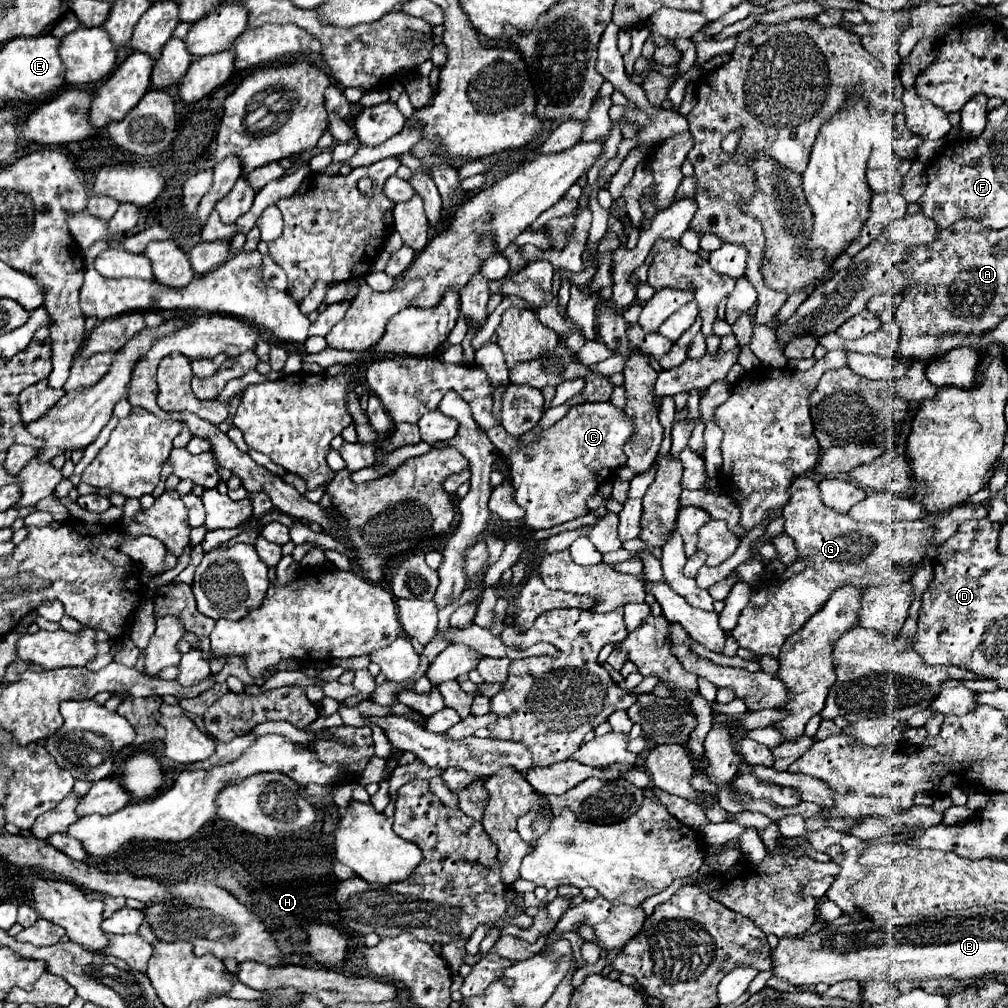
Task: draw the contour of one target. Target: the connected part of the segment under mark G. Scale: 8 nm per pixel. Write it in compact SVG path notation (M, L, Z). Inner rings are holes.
M798 477L790 485L790 501L784 507L784 533L788 533L798 549L798 557L808 557L810 567L784 581L768 605L756 609L748 605L732 629L732 637L740 647L756 655L778 659L782 643L800 631L804 623L824 607L828 595L842 587L848 579L864 589L870 585L900 585L912 579L914 571L924 561L924 551L932 545L932 527L926 521L914 523L856 523L846 513L836 513L820 501L818 483ZM900 543L900 547L896 547Z

